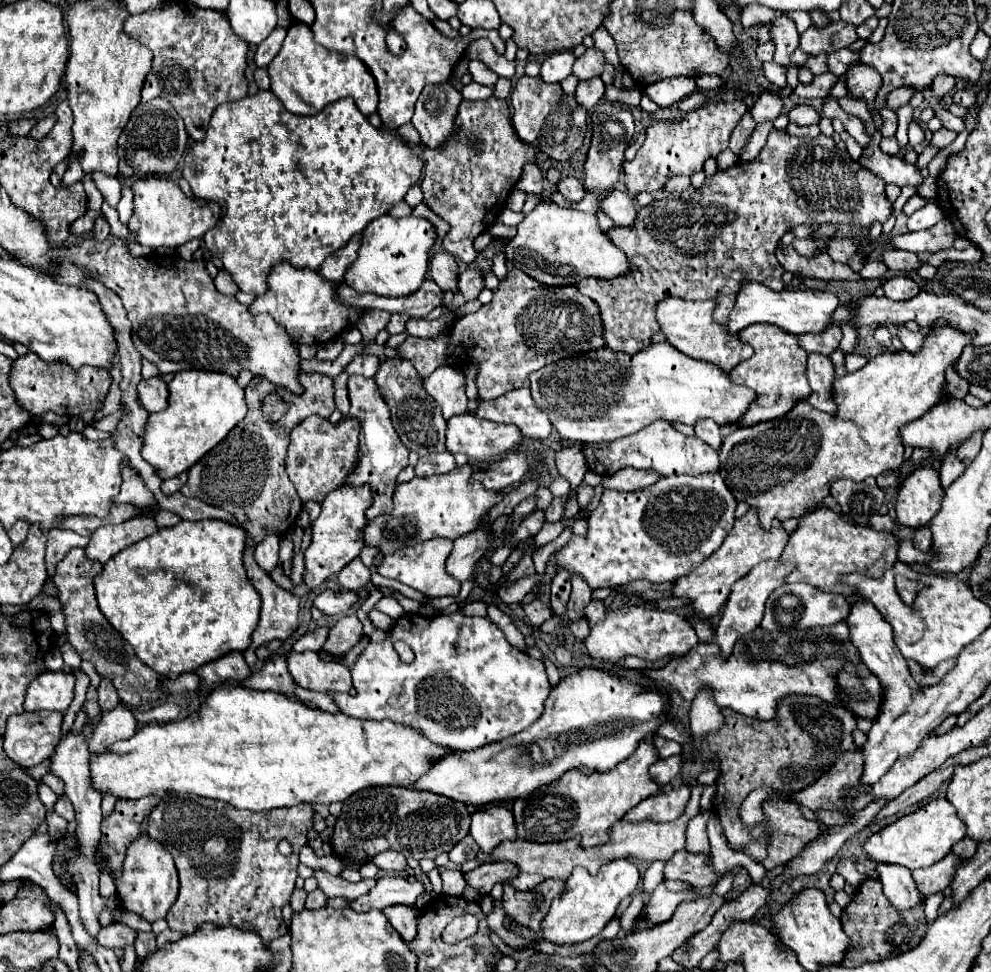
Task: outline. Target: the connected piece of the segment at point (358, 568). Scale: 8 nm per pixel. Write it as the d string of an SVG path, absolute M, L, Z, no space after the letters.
M355 557L349 565L345 565L339 575L337 575L337 581L343 589L349 589L349 591L359 591L363 589L369 581L371 581L371 573L369 569L363 565L363 561L359 557Z

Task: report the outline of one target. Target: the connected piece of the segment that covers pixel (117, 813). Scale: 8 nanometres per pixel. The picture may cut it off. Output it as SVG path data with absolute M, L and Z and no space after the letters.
M147 795L139 801L117 801L113 813L103 819L103 841L99 845L99 857L105 849L107 861L113 869L113 879L121 869L121 861L125 859L127 843L131 843L141 833L141 823L153 811L155 805L159 805L157 795Z

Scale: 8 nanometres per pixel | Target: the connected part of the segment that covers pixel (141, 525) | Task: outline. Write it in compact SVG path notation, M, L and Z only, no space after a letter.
M149 513L129 519L127 523L121 525L103 525L91 535L91 543L85 549L85 557L105 565L111 555L137 543L139 539L153 535L157 529L159 527L155 525L153 515Z

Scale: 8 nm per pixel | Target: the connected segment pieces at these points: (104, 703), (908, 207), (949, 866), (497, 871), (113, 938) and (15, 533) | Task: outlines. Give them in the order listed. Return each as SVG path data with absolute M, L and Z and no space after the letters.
M101 677L101 683L99 683L99 705L103 711L109 711L113 707L119 705L119 695L115 693L115 687L111 685L111 681L107 681L107 677Z
M915 193L907 203L905 203L905 207L903 207L903 213L909 217L911 213L915 213L917 209L921 209L923 205L927 205L929 203L929 199L925 199L925 197L921 197L919 193Z
M949 853L943 861L939 861L937 865L931 865L927 869L917 869L913 871L915 883L919 887L919 891L923 895L931 895L937 891L945 891L945 887L949 885L951 875L955 873L955 865L957 865L957 857L953 853Z
M493 861L493 863L483 863L481 867L465 873L465 879L473 889L477 889L481 895L485 895L493 889L495 883L509 881L515 877L515 873L517 873L517 869L509 861Z
M113 923L109 927L103 927L99 931L99 945L115 949L115 947L125 947L125 945L133 945L137 939L137 931L133 931L131 927L123 925L123 923Z
M17 521L17 523L9 529L9 539L11 539L11 543L13 543L15 547L19 547L19 545L25 541L27 529L29 529L29 523L27 523L27 521Z

